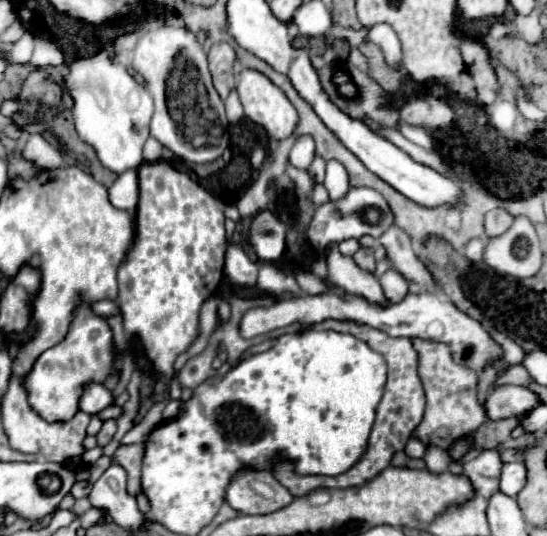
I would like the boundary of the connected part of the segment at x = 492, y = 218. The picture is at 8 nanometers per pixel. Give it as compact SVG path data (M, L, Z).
M493 209L485 215L485 233L489 237L497 237L509 229L513 223L513 215L507 209Z

